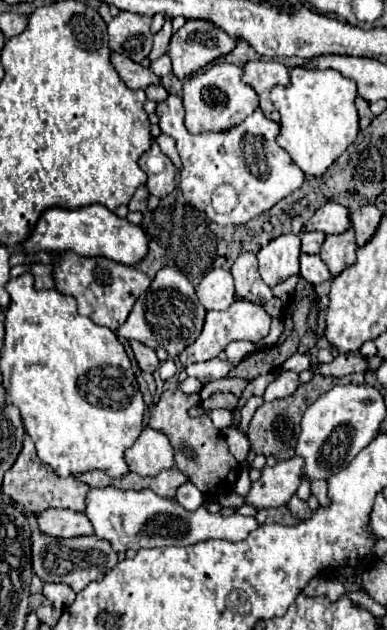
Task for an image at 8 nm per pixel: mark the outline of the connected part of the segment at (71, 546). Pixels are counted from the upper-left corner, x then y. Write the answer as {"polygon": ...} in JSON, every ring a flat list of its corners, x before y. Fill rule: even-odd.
{"polygon":[[34,528,32,532,32,568,42,582,62,582,74,592,84,590,88,582,98,582,118,564,118,554,112,550,108,540,96,536,78,538,50,538]]}

